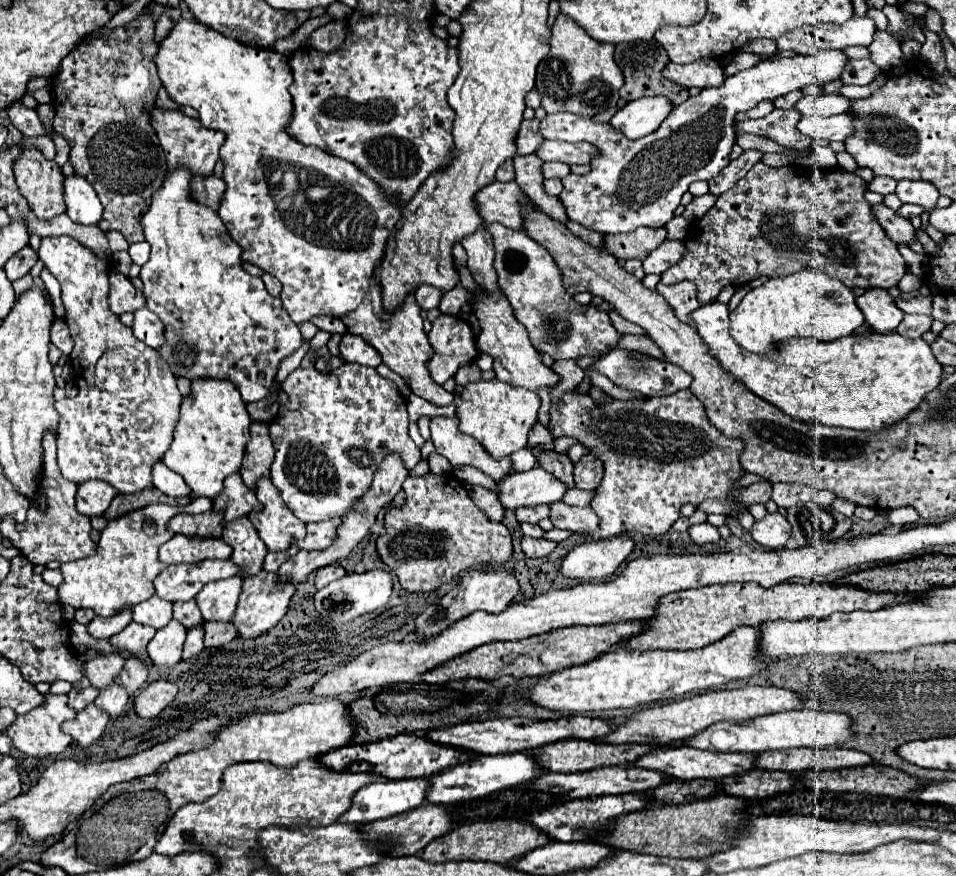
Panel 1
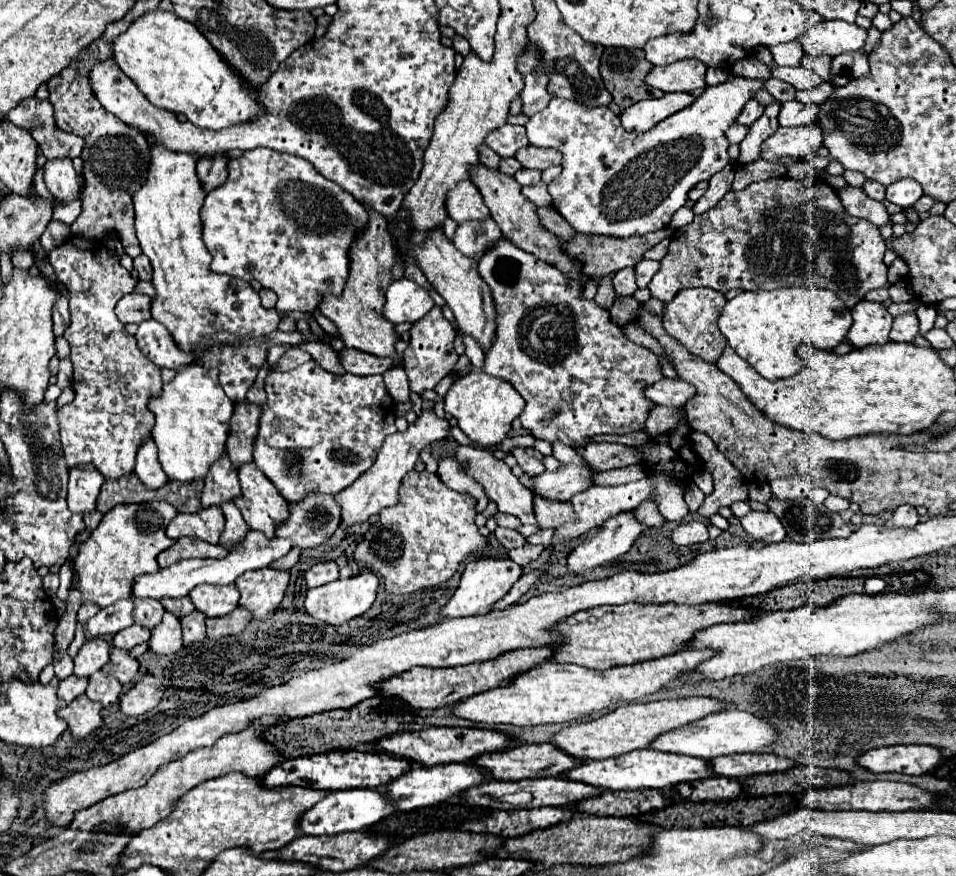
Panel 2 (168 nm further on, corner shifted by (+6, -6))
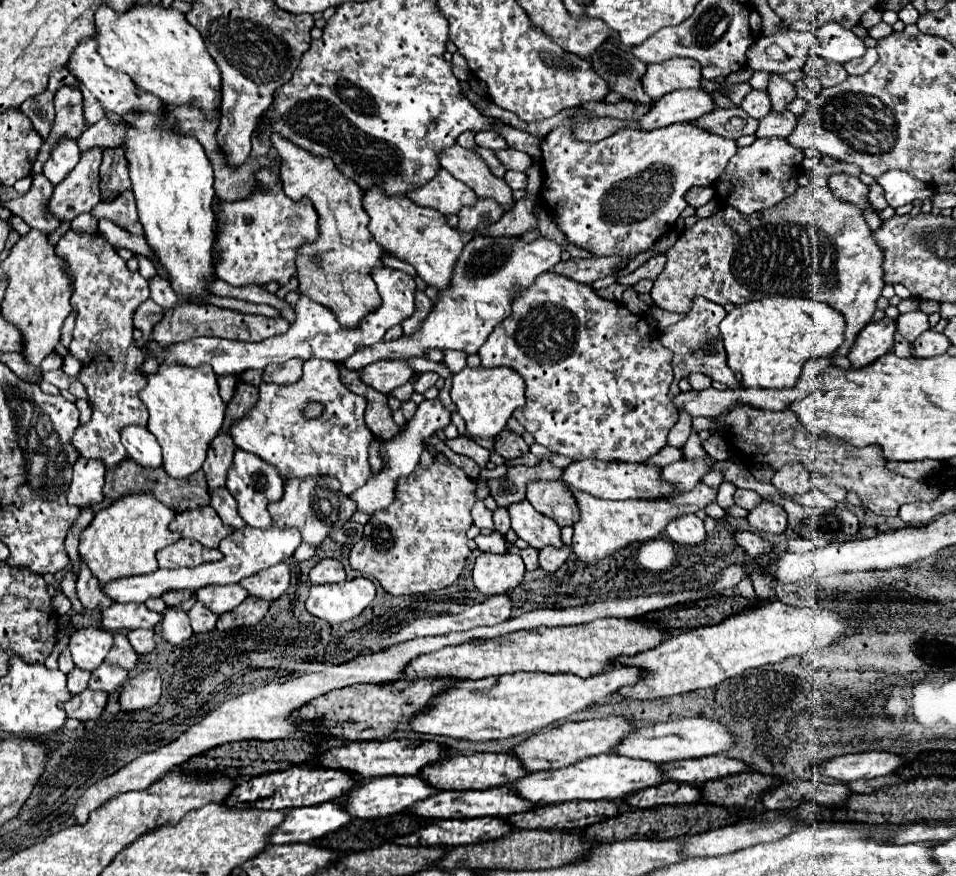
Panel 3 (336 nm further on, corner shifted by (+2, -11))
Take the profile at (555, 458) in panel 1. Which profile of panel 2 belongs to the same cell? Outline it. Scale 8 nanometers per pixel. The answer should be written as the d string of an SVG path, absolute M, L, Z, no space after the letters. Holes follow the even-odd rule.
M516 448L516 450L512 450L512 456L518 460L518 466L528 476L538 476L546 470L544 468L544 456L534 448Z

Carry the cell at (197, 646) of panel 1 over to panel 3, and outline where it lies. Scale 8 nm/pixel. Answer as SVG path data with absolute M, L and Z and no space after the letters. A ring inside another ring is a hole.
M196 603L190 611L190 621L192 621L192 629L194 633L204 633L204 631L212 631L214 625L216 625L216 615L208 609L208 607L202 607L202 603Z

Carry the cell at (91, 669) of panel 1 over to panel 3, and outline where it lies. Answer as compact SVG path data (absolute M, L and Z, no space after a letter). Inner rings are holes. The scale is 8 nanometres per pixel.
M98 627L76 629L68 645L76 667L86 671L94 671L104 661L110 647L112 647L112 633L102 631Z

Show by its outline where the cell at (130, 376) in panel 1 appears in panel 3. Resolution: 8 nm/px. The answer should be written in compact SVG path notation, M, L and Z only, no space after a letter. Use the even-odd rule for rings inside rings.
M70 229L58 241L56 253L66 259L74 279L72 309L76 311L76 327L70 351L84 365L80 371L80 381L94 403L90 423L76 429L72 445L82 457L102 459L106 467L114 467L128 457L124 445L120 443L120 429L136 423L146 425L148 419L148 411L138 397L138 391L146 385L144 373L138 371L144 361L144 353L134 347L132 339L132 317L136 309L150 299L148 281L138 271L132 273L126 267L126 261L114 251L100 231L76 233Z

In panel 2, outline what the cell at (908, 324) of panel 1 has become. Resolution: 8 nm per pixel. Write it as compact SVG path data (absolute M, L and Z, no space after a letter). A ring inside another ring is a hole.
M902 314L902 316L894 318L890 340L894 340L894 342L912 342L916 334L918 334L916 314Z

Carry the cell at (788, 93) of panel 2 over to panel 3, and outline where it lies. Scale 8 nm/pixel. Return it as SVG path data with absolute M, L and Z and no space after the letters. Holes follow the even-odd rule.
M758 71L753 74L753 76L748 82L754 89L766 90L766 87L768 86L769 77L769 73Z

